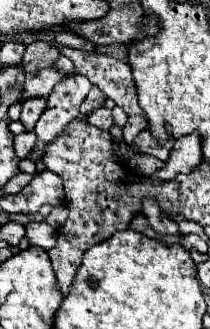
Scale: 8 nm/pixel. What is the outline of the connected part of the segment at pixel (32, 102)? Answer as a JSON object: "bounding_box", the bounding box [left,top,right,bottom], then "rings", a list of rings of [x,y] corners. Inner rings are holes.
{"bounding_box":[20,98,46,130],"rings":[[[28,98],[22,102],[20,122],[26,126],[26,130],[34,128],[34,124],[38,122],[44,108],[46,108],[46,98]]]}

